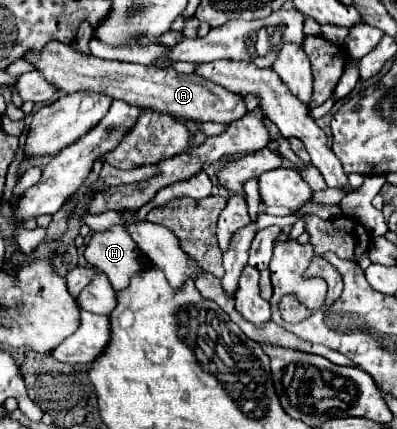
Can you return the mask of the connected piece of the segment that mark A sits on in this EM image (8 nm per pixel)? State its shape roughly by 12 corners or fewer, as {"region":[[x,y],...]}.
{"region":[[51,42],[25,60],[61,94],[101,92],[195,122],[247,114],[197,74]]}

